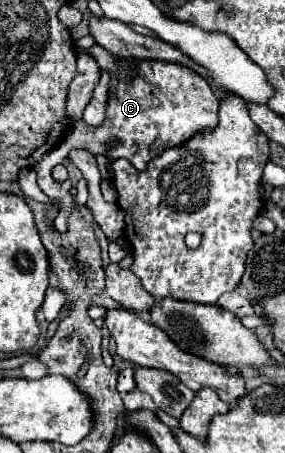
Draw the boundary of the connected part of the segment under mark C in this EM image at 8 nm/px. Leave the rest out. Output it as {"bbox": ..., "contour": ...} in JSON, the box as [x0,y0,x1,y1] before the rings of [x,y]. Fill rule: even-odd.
{"bbox":[34,56,220,232],"contour":[[[114,56],[114,66],[112,66],[112,72],[116,74],[118,82],[116,82],[116,88],[108,94],[108,106],[106,106],[106,120],[100,124],[100,126],[88,126],[84,120],[78,120],[78,122],[72,122],[70,124],[70,130],[68,130],[68,136],[64,138],[64,142],[60,142],[56,148],[52,148],[50,152],[46,152],[42,156],[42,160],[34,166],[36,174],[38,174],[38,186],[44,194],[48,194],[52,200],[60,200],[60,214],[58,218],[54,220],[54,226],[56,230],[62,232],[62,214],[68,216],[72,212],[72,196],[68,194],[70,188],[64,188],[62,184],[56,184],[54,178],[50,176],[52,174],[52,168],[56,164],[60,164],[68,152],[72,148],[84,148],[84,150],[90,150],[92,154],[102,154],[106,158],[126,158],[132,162],[132,166],[136,170],[146,170],[146,162],[154,156],[158,156],[162,150],[170,148],[170,146],[178,146],[182,142],[186,142],[194,132],[202,130],[202,128],[214,128],[218,124],[218,106],[220,106],[220,100],[218,96],[212,92],[212,88],[208,86],[208,82],[204,82],[204,78],[192,68],[186,68],[182,64],[176,64],[176,62],[162,62],[162,60],[126,60],[126,58],[116,58]],[[130,68],[136,70],[138,76],[134,76],[132,80],[122,80],[122,74],[126,74]]]}

